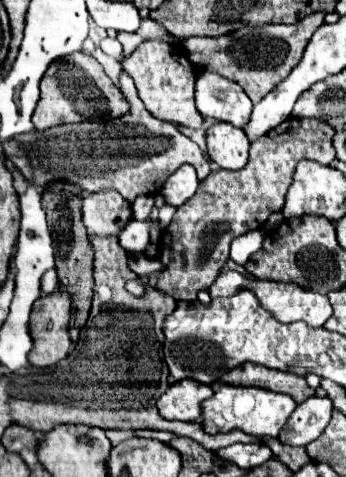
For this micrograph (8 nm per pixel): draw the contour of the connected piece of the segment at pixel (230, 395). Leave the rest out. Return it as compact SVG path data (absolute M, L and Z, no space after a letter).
M223 385L215 395L205 401L203 405L203 425L205 431L215 433L215 431L229 431L229 429L241 429L245 433L263 437L277 437L283 425L287 423L289 415L295 409L295 401L285 395L285 393L275 393L269 389L259 389L259 387L241 387L241 385Z

